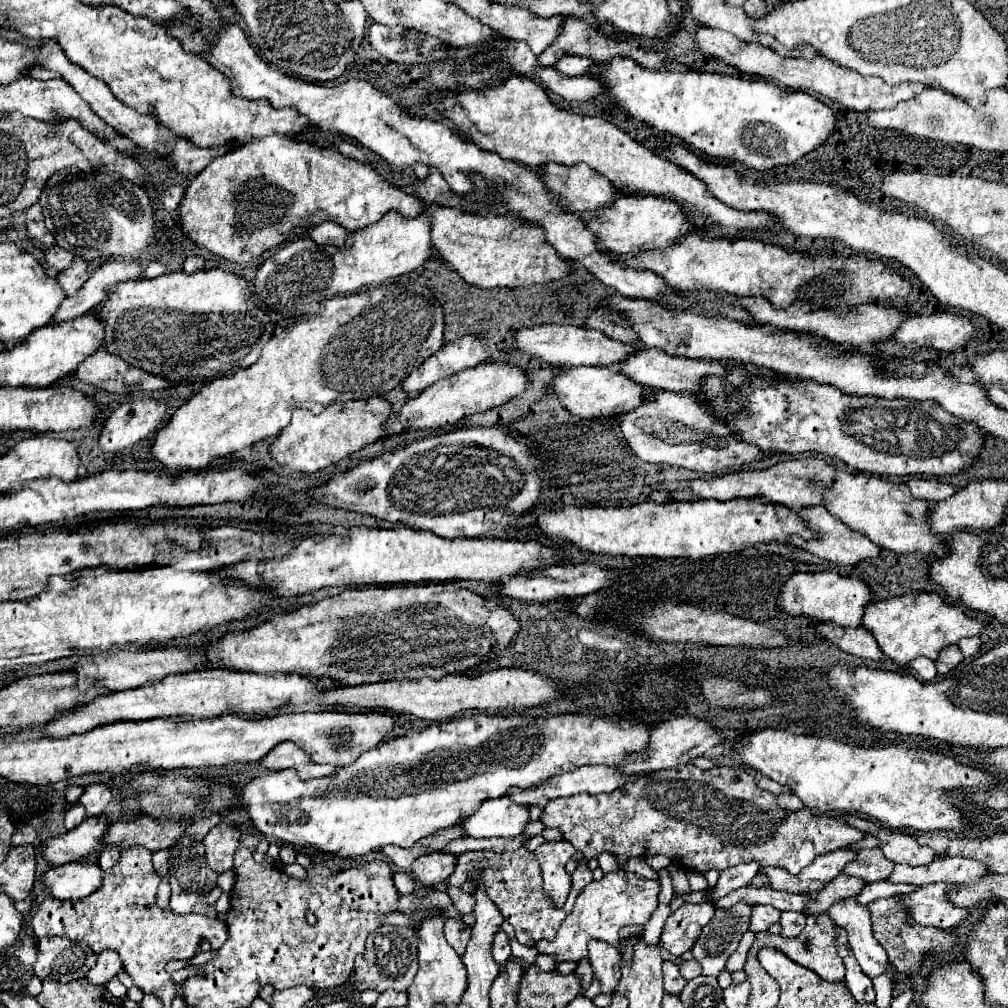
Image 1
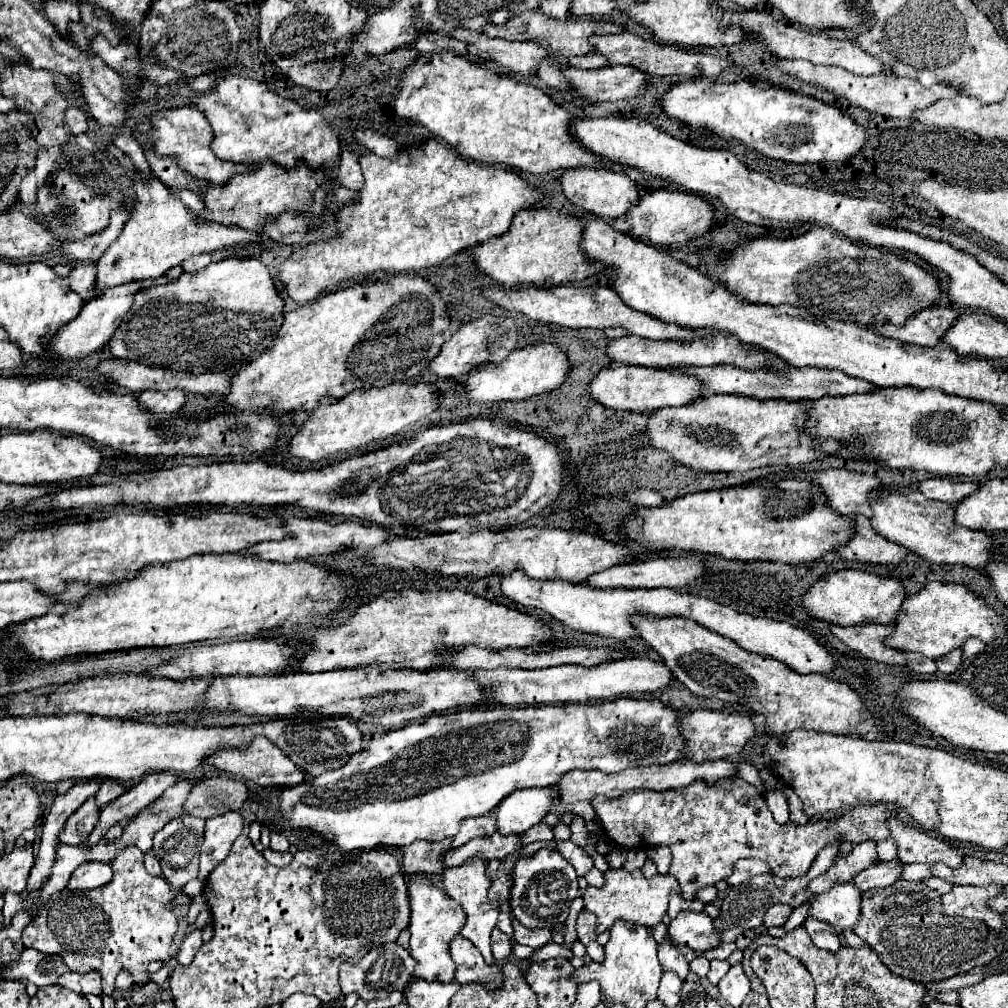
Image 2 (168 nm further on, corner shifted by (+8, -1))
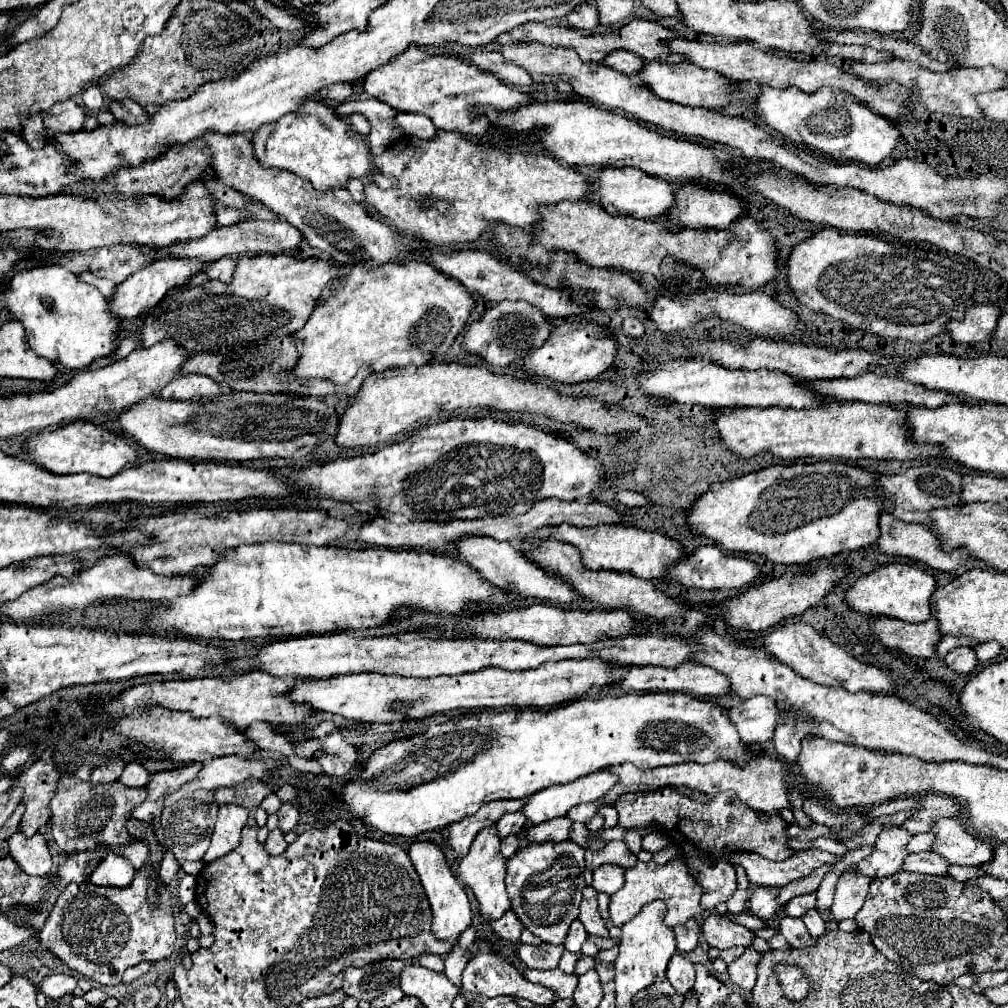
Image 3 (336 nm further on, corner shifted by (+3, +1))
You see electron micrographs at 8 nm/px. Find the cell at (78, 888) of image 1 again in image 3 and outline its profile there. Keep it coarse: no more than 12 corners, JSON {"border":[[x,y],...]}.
{"border":[[109,852],[91,874],[97,886],[127,888],[133,864]]}

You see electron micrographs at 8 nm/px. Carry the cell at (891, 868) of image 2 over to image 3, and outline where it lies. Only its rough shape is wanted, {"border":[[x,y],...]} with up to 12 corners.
{"border":[[937,852],[909,854],[903,870],[941,874],[949,862]]}

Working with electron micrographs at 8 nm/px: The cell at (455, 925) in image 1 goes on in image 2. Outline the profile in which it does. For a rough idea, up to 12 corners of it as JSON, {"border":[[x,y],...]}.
{"border":[[466,938],[450,942],[456,982],[502,984],[500,966],[486,966]]}

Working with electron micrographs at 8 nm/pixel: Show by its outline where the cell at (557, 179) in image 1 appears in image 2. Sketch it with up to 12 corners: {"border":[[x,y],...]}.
{"border":[[568,168],[566,198],[600,218],[620,218],[640,198],[626,172]]}

